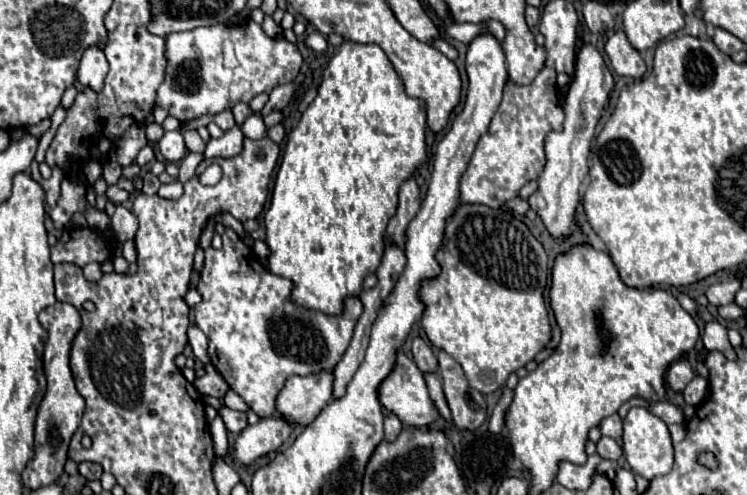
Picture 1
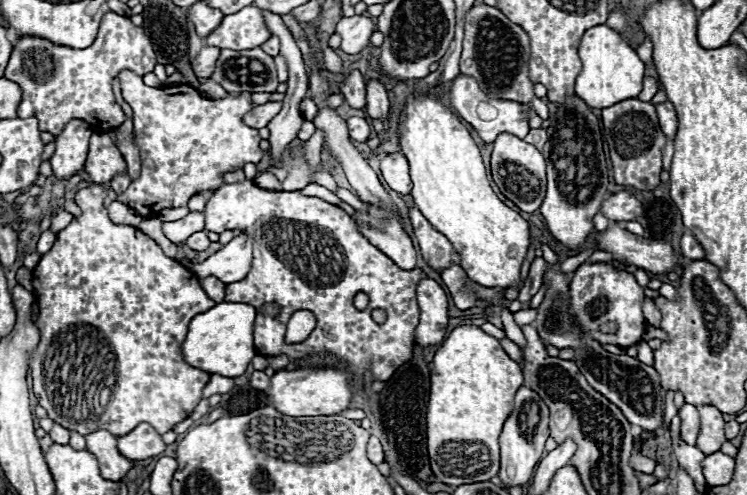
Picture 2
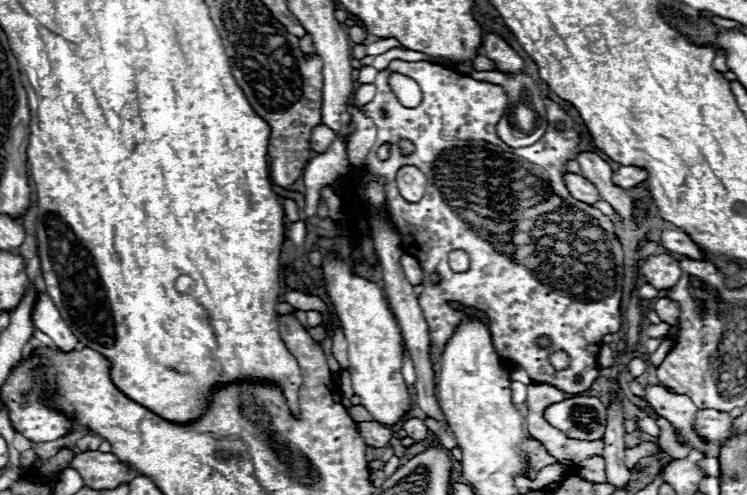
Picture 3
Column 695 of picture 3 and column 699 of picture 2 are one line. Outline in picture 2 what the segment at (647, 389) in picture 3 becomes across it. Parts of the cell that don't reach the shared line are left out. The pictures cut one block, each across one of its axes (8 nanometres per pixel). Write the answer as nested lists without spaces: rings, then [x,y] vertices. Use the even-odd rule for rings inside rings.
[[[696,406],[698,414],[700,414],[700,434],[698,434],[698,448],[704,454],[712,454],[714,450],[720,450],[720,446],[724,444],[726,436],[724,436],[724,418],[722,412],[714,406]]]

